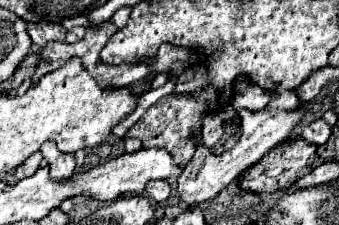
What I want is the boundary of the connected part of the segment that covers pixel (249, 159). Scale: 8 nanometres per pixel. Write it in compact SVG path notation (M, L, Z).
M302 101L298 107L294 109L264 109L264 111L240 111L242 115L242 125L244 125L244 133L240 137L240 141L220 153L220 155L214 155L210 149L206 149L201 141L201 129L202 124L197 123L191 129L191 135L198 139L196 145L196 153L192 157L192 161L184 167L182 175L178 177L178 193L180 193L180 199L186 203L186 205L198 205L202 201L208 201L208 199L214 199L228 183L232 183L234 179L240 177L242 171L246 171L250 165L254 165L256 161L260 161L272 147L284 143L292 129L296 129L300 125L300 121L304 119L304 115L300 113L300 107L302 107Z

